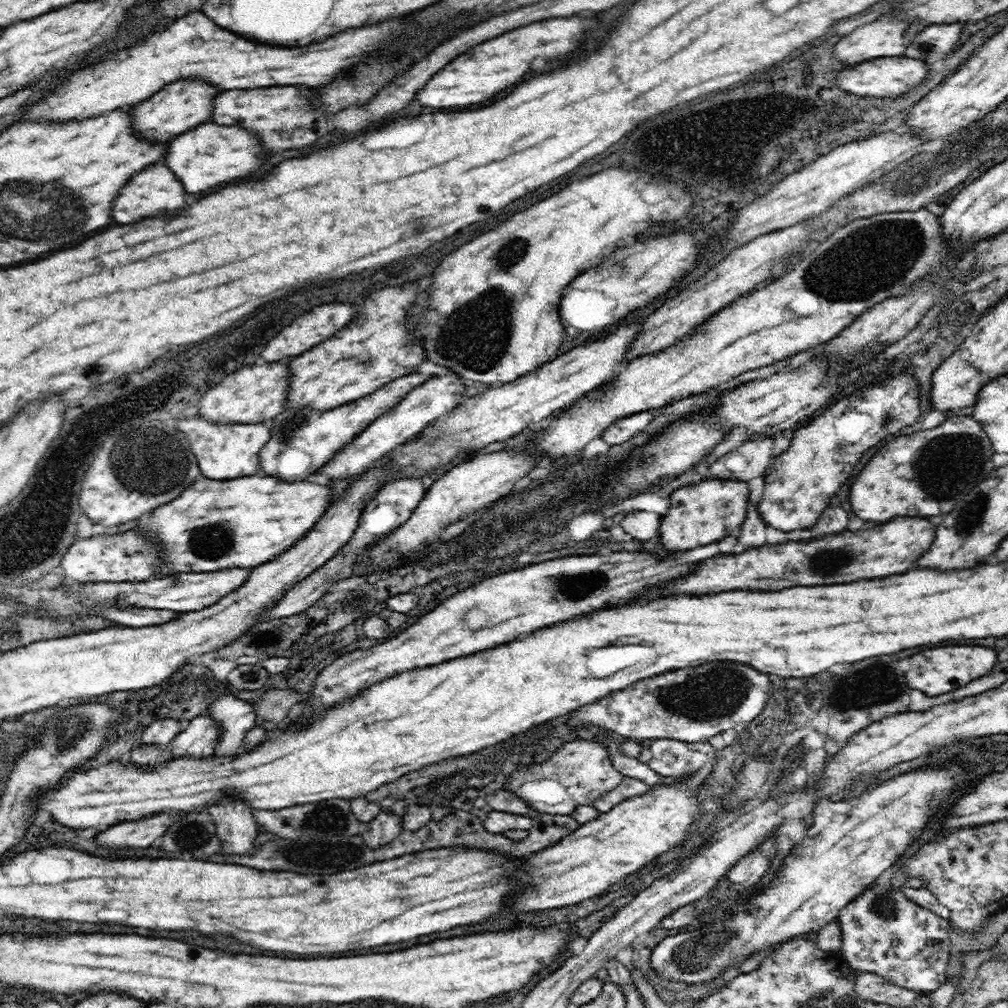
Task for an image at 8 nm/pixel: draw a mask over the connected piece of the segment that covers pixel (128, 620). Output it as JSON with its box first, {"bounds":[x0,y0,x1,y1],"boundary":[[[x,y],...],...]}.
{"bounds":[98,608,180,628],"boundary":[[[102,608],[98,610],[100,616],[124,624],[124,626],[132,626],[132,628],[140,628],[140,626],[154,626],[154,624],[166,624],[172,618],[178,618],[180,614],[174,610],[164,610],[154,608],[126,608],[126,610],[118,610],[118,608]]]}

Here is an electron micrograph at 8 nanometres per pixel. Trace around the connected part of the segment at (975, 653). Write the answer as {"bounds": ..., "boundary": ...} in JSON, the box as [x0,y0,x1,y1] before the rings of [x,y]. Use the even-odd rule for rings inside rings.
{"bounds":[906,646,996,696],"boundary":[[[944,646],[944,648],[932,648],[924,650],[920,654],[914,654],[910,658],[910,668],[906,672],[906,680],[910,688],[918,688],[928,696],[938,696],[952,692],[956,688],[966,686],[970,680],[980,678],[992,670],[996,664],[996,652],[986,646]]]}

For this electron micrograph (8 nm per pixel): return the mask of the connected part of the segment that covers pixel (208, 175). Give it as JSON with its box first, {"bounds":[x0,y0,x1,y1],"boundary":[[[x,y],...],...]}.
{"bounds":[166,122,266,194],"boundary":[[[204,122],[202,126],[188,130],[170,142],[166,164],[176,174],[176,178],[184,184],[186,192],[198,194],[206,190],[218,190],[222,184],[218,182],[234,182],[246,178],[256,172],[260,164],[264,164],[266,152],[258,138],[240,126],[218,126],[214,122]]]}

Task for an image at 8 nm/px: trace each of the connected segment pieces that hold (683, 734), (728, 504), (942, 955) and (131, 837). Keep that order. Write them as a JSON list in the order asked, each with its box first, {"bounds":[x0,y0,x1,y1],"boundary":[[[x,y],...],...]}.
[{"bounds":[568,660,772,742],"boundary":[[[716,660],[696,668],[668,670],[654,678],[634,682],[634,686],[626,686],[600,702],[578,708],[568,722],[576,728],[598,726],[638,742],[662,738],[700,742],[729,728],[744,728],[762,713],[772,689],[768,674],[748,664]]]},{"bounds":[660,480,750,550],"boundary":[[[704,480],[672,492],[670,510],[662,518],[660,540],[668,550],[692,550],[710,542],[720,542],[746,518],[750,490],[740,480]]]},{"bounds":[838,884,951,994],"boundary":[[[889,884],[865,889],[839,910],[838,919],[843,936],[840,950],[857,972],[873,972],[896,986],[928,994],[949,979],[951,929],[948,917],[918,906],[900,888]]]},{"bounds":[96,812,174,848],"boundary":[[[162,812],[162,814],[150,816],[150,818],[142,818],[142,820],[134,820],[134,822],[122,822],[118,826],[112,826],[106,832],[98,834],[96,842],[100,846],[148,848],[172,824],[174,824],[174,816],[168,812]]]}]

